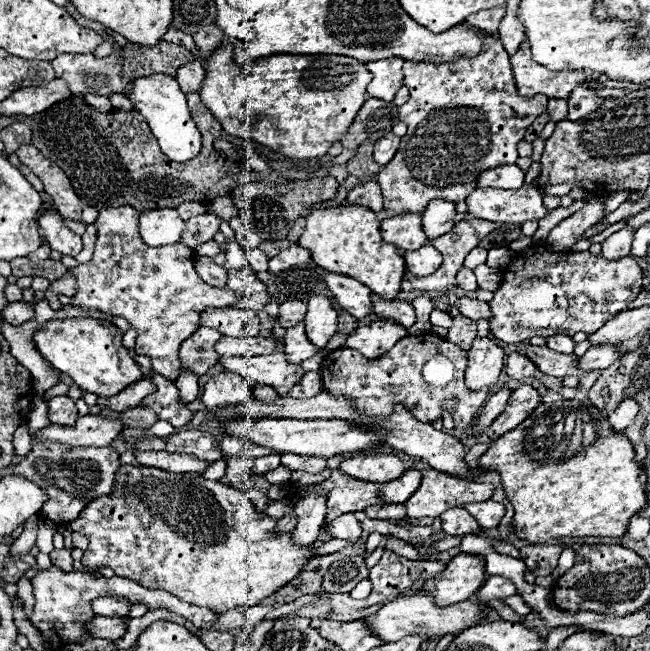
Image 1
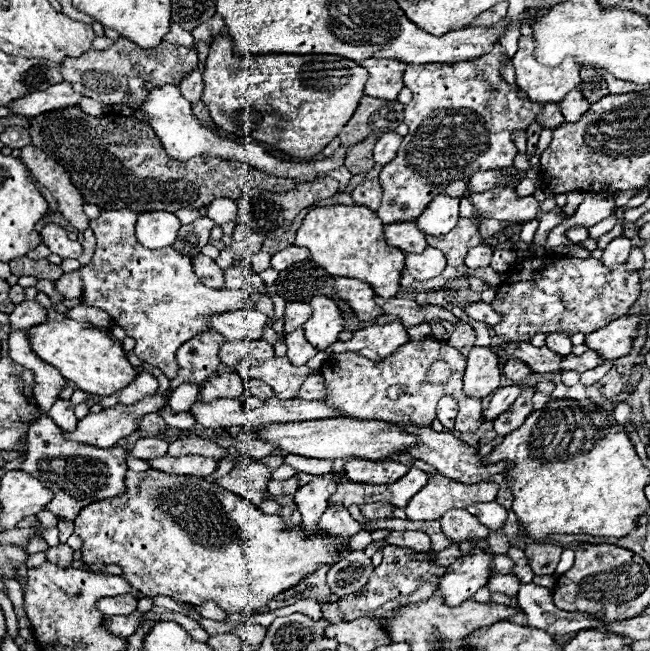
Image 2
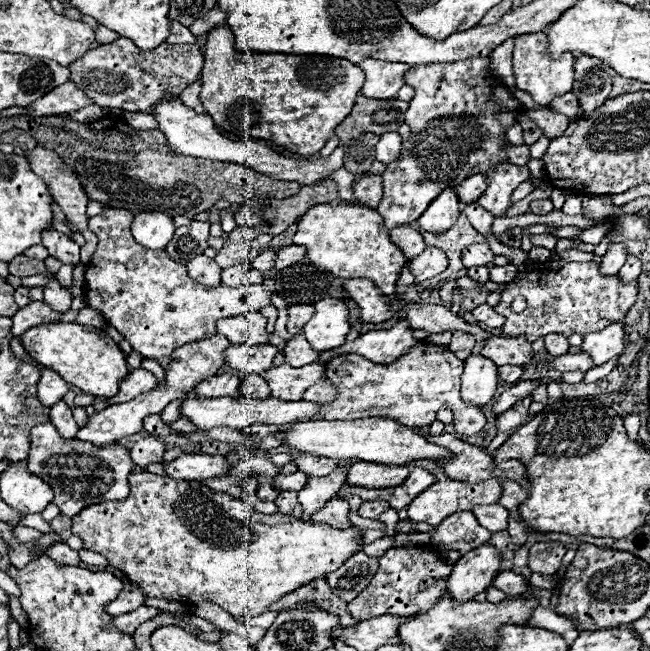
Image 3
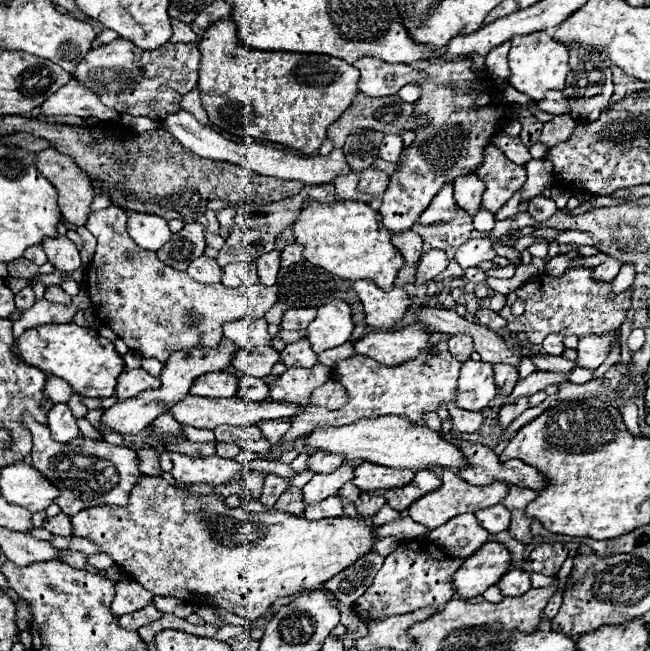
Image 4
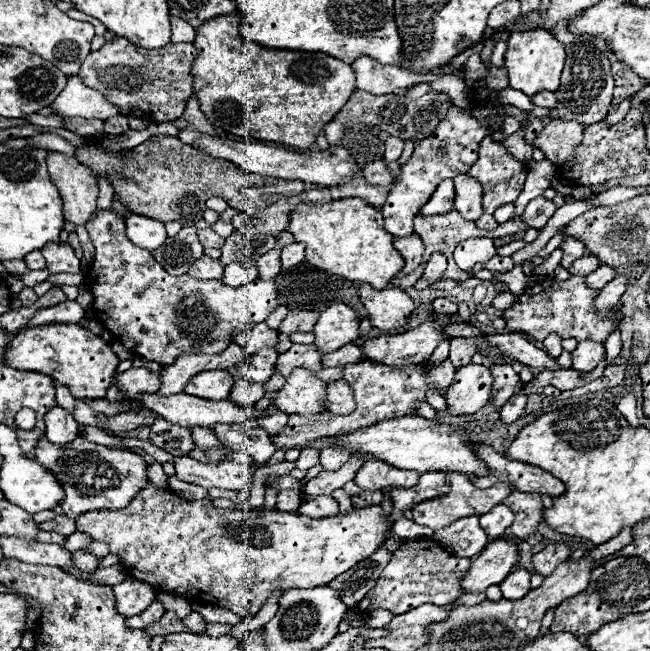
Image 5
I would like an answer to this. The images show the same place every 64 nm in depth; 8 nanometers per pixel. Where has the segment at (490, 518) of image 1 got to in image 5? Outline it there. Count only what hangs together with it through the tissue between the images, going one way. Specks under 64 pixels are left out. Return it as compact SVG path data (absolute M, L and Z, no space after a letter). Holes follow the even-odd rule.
M502 504L490 510L488 514L482 514L480 526L486 530L490 538L500 538L506 532L506 528L512 524L512 520L514 520L514 512Z

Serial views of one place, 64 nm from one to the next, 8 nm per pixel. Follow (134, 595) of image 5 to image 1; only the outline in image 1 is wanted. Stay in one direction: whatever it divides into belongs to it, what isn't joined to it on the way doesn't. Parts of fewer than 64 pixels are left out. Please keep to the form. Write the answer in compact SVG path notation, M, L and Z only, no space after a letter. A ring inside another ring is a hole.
M104 596L104 598L96 598L92 602L92 610L96 616L108 616L108 618L122 618L128 616L130 612L130 602L128 600L120 600L120 598L112 598L112 596Z

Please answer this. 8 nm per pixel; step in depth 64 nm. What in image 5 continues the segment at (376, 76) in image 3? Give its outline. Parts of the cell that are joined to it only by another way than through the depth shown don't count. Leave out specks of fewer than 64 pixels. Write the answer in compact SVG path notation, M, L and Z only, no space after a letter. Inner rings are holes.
M358 58L352 62L352 70L356 72L356 88L376 96L434 80L434 74L412 74L398 66L382 66L380 62L372 62L372 58Z

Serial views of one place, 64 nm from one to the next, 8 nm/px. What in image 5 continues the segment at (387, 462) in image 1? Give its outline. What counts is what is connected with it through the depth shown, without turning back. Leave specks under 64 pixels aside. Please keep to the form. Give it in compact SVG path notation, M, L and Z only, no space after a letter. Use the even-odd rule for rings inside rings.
M366 460L364 466L360 466L360 470L356 472L354 482L362 490L382 490L386 486L412 488L418 484L418 478L420 474L414 470L396 470L382 460Z

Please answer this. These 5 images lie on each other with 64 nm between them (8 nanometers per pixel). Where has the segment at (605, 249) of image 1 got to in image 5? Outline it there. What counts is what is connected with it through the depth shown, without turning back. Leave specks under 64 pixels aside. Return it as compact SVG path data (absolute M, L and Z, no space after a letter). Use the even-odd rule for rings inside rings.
M600 266L592 274L586 276L586 286L592 290L602 290L612 278L616 278L616 272L612 266Z

